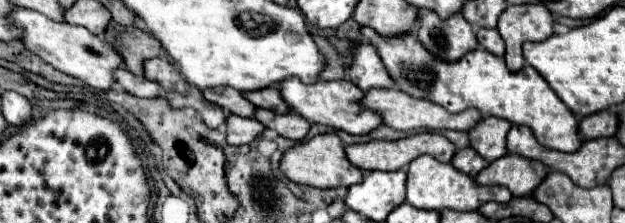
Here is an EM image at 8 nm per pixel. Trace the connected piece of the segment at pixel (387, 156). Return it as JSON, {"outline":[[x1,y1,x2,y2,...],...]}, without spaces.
{"outline":[[420,132,420,134,408,136,408,138,400,138,400,140,370,140,370,142,346,146,348,160,364,172,366,170,388,170,388,172,390,170,400,170,422,154,430,154,440,162,450,162,454,152,456,152,456,146,446,136,434,134,434,132]]}

